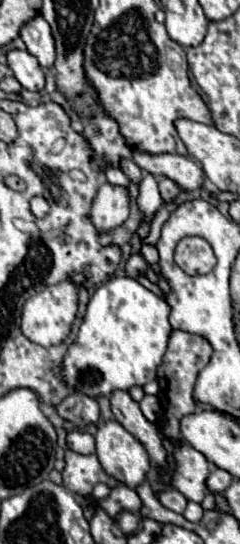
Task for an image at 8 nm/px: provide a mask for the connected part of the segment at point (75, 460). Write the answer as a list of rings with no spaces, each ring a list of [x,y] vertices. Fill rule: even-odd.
[[[67,449],[65,451],[65,469],[61,473],[63,473],[63,487],[67,487],[69,491],[73,491],[81,497],[91,495],[91,491],[97,483],[105,483],[111,489],[121,485],[119,481],[115,481],[111,475],[107,475],[103,471],[95,453],[81,455],[81,453]]]

